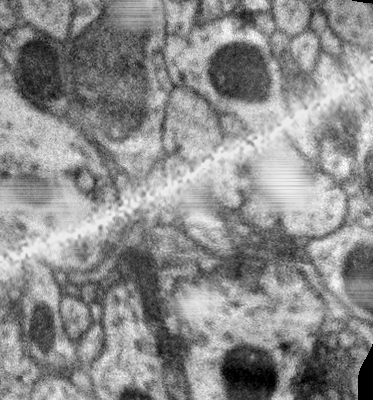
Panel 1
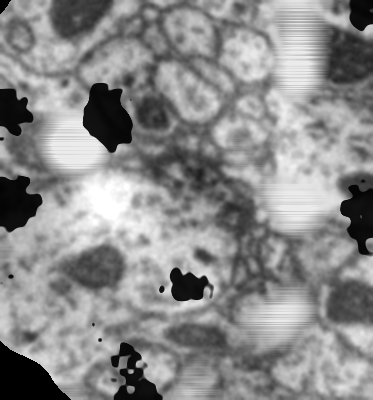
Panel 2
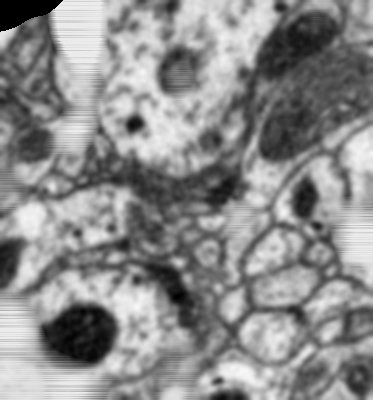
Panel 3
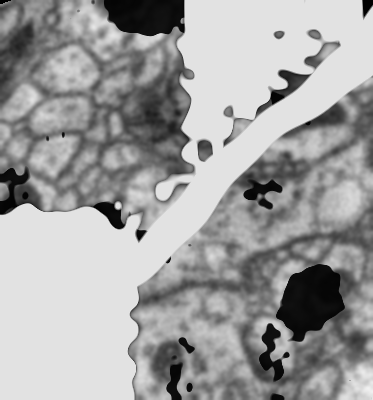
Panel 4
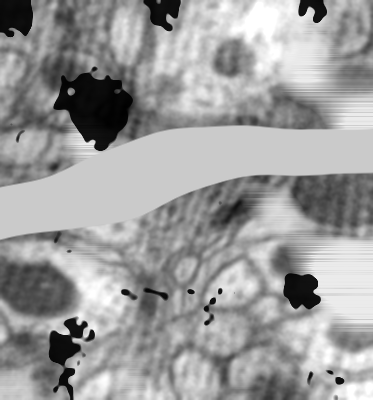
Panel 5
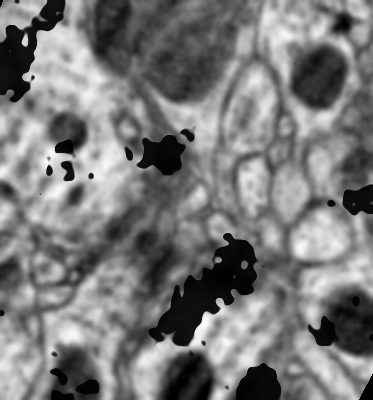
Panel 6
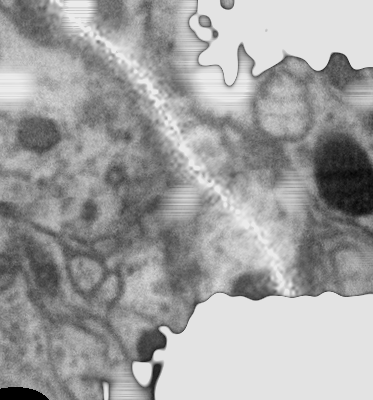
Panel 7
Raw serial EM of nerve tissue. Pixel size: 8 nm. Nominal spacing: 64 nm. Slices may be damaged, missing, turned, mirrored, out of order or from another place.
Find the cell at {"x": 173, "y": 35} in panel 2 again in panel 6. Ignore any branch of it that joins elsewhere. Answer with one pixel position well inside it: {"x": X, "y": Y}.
{"x": 292, "y": 193}

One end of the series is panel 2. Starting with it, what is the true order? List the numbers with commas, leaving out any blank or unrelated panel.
2, 7, 1, 6, 3, 5, 4

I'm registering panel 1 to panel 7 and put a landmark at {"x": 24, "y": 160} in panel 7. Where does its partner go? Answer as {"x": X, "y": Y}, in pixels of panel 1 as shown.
{"x": 18, "y": 210}

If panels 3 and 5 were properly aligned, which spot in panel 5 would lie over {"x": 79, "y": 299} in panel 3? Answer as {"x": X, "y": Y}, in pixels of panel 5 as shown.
{"x": 55, "y": 266}

